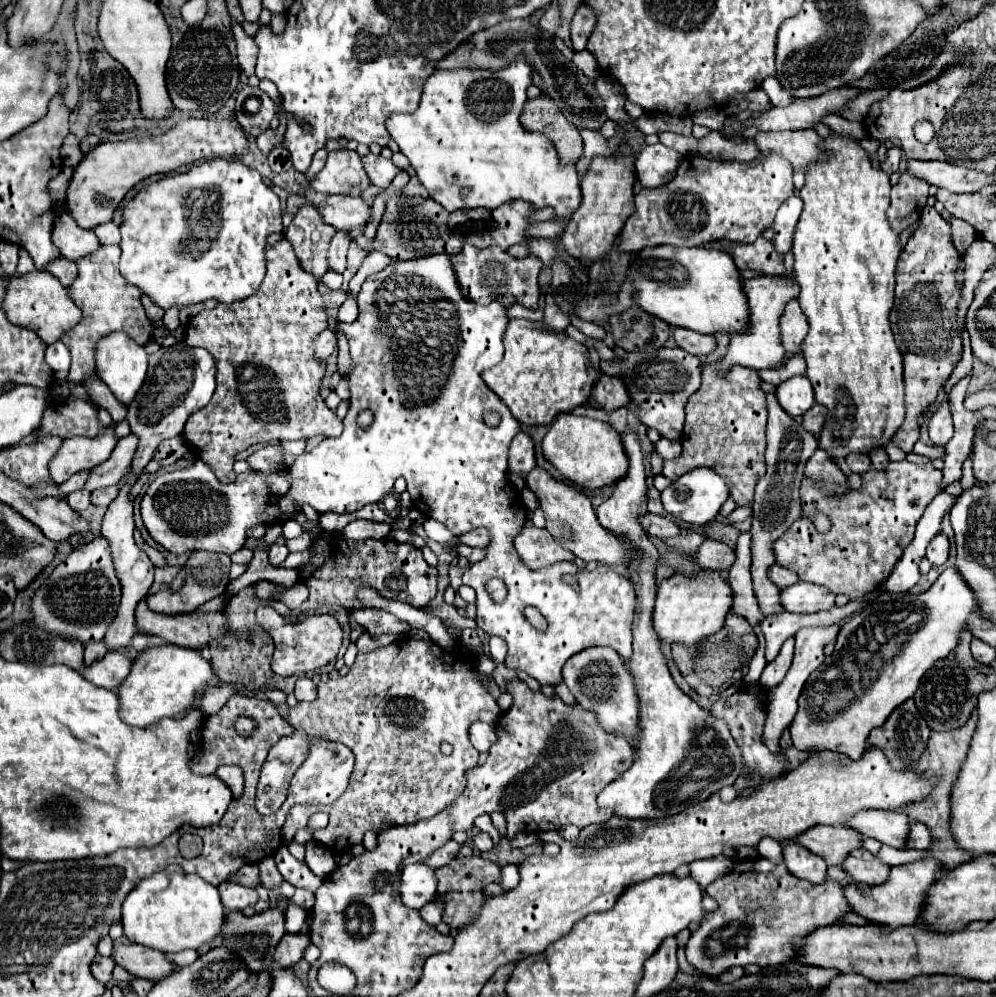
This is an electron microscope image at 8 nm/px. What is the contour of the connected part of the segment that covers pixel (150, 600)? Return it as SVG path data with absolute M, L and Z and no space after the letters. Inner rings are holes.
M195 551L191 553L191 557L187 559L187 575L183 579L183 587L179 591L171 591L171 589L163 589L157 591L153 595L147 597L147 605L151 611L157 613L189 613L197 607L201 607L203 603L223 595L227 591L229 585L229 567L231 567L231 559L223 553L209 553L209 551Z

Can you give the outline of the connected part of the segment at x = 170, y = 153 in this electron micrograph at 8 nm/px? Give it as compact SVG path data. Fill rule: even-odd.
M187 119L175 125L171 131L159 137L131 137L125 141L99 143L95 149L83 155L73 171L67 185L67 209L69 215L83 229L93 229L99 223L113 219L117 205L123 201L125 193L133 189L139 181L155 173L171 173L177 169L187 169L197 161L213 157L243 157L247 153L247 137L235 121L215 121L215 119Z

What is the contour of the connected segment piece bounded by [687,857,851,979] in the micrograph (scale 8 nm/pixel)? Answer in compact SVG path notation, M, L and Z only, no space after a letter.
M759 857L741 861L737 867L707 885L707 895L717 901L717 909L705 913L701 927L691 933L687 943L687 961L705 977L719 979L731 967L745 967L757 963L761 967L783 963L795 957L793 941L813 933L817 927L839 923L849 909L843 887L835 881L813 885L809 881L791 877L785 865L773 865Z

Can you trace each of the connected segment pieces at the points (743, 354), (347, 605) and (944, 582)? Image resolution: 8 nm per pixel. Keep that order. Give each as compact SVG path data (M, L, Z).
M759 275L753 279L743 281L743 289L749 299L749 309L751 309L751 325L745 333L733 333L731 343L729 343L729 353L715 363L721 373L725 373L731 365L743 365L751 367L755 371L759 369L777 369L785 361L785 349L781 343L781 329L779 329L779 319L785 311L785 305L791 299L797 299L799 295L799 285L793 281L793 277L771 277L771 275Z
M323 531L313 545L317 553L299 567L299 581L309 589L309 599L303 603L303 611L321 605L338 605L347 611L363 609L365 607L357 601L357 593L365 584L377 589L377 593L387 599L403 601L417 609L427 607L437 593L437 569L429 567L423 553L409 541L397 543L395 539L365 539L355 547L349 547L341 533Z
M955 567L945 569L935 585L921 595L905 595L895 601L873 601L855 613L851 621L841 625L831 655L833 663L823 663L813 671L801 691L799 709L793 725L789 727L791 741L799 751L833 751L857 761L867 749L869 731L883 725L891 711L911 699L919 687L925 671L937 661L947 657L959 643L959 633L967 627L967 617L979 613L973 591L961 579Z

